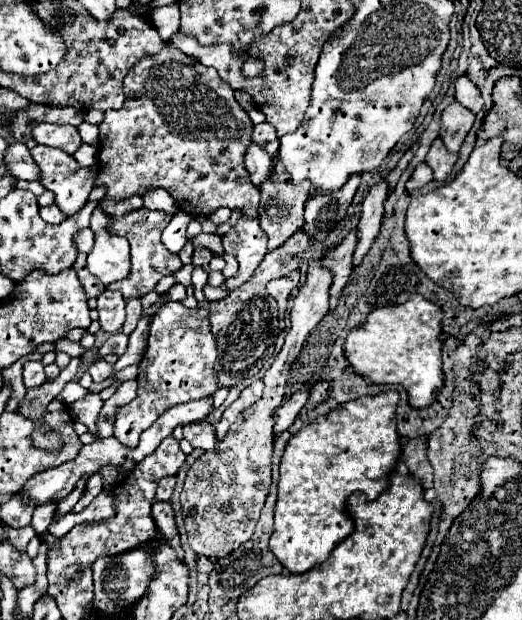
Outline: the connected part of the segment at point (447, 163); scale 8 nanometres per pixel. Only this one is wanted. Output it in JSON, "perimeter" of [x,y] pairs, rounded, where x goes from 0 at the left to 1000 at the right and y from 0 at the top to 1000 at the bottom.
{"perimeter":[[[833,223],[830,232],[826,232],[826,242],[822,242],[818,255],[814,255],[814,261],[830,274],[833,290],[837,294],[852,294],[860,287],[868,268],[872,268],[872,261],[875,261],[875,248],[856,245],[856,239],[845,229],[845,223]]]}

